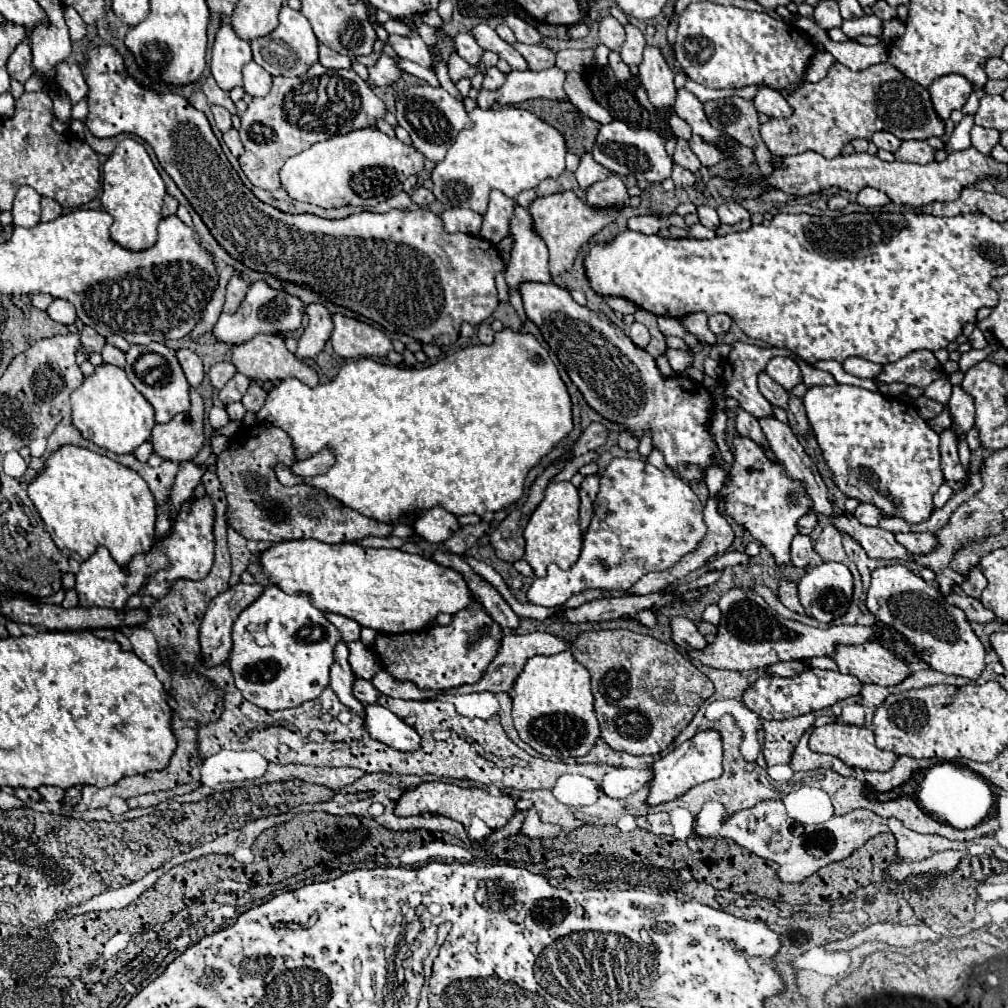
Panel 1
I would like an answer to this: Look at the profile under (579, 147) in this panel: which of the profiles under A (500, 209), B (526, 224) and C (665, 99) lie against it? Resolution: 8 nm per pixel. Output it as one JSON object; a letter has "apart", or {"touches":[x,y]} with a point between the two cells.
{"A":"apart","B":"apart","C":"apart"}

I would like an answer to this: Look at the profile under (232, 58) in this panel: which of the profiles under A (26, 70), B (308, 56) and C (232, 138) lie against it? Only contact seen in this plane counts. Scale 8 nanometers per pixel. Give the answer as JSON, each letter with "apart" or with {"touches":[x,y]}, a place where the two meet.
{"A":"apart","B":{"touches":[251,50]},"C":"apart"}

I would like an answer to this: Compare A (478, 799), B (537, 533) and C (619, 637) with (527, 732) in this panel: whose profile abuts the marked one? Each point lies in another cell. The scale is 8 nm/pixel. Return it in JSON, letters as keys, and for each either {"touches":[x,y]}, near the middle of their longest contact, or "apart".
{"A":"apart","B":"apart","C":{"touches":[590,688]}}

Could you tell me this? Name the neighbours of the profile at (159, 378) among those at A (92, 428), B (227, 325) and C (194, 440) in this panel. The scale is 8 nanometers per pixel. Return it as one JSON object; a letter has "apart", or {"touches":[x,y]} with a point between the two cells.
{"A":{"touches":[140,394]},"B":"apart","C":{"touches":[179,413]}}

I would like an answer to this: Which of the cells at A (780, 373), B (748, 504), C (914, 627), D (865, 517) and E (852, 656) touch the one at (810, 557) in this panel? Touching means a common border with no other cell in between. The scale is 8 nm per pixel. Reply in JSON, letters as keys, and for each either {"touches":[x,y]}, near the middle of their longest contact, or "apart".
{"A":"apart","B":{"touches":[789,547]},"C":"apart","D":"apart","E":"apart"}

